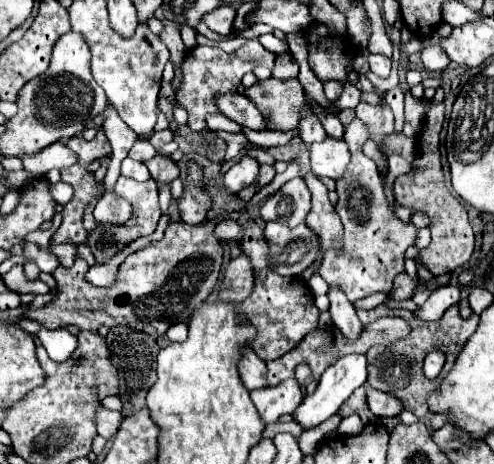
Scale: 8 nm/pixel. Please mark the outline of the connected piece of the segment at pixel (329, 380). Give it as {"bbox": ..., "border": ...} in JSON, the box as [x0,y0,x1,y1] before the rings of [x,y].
{"bbox":[292,353,366,429],"border":[[[352,353],[352,355],[344,355],[340,357],[332,367],[328,367],[322,377],[320,377],[320,383],[318,383],[318,389],[314,395],[308,395],[300,407],[292,413],[292,419],[302,427],[302,429],[314,429],[316,425],[320,425],[322,421],[326,421],[330,415],[334,415],[340,405],[352,395],[354,389],[358,389],[360,385],[366,383],[366,363],[362,363],[362,355],[358,353]]]}

